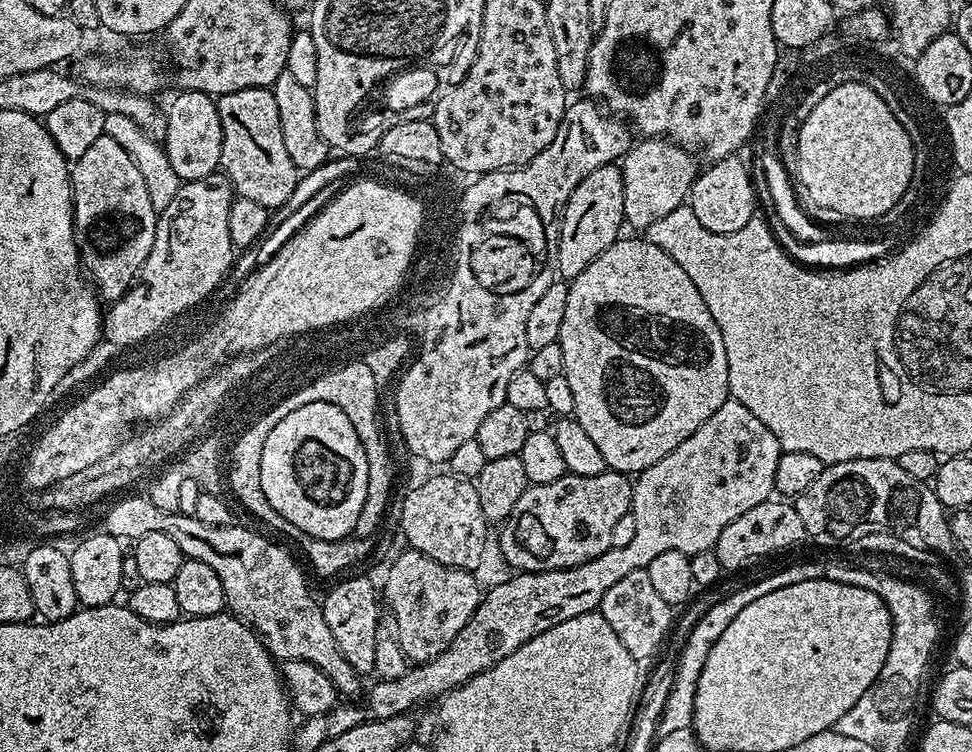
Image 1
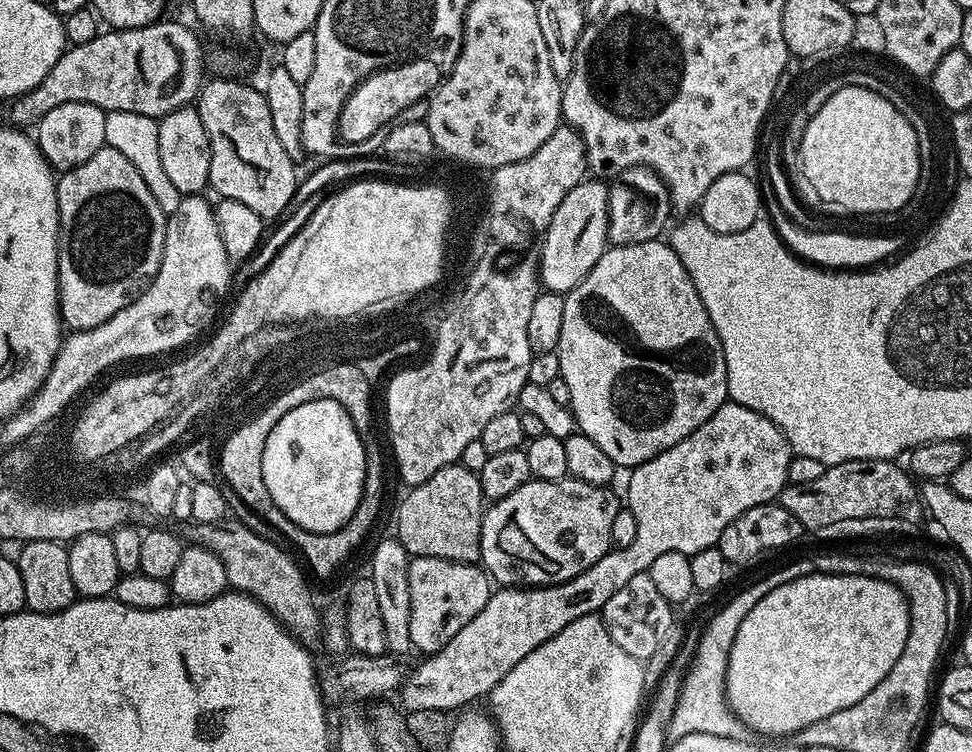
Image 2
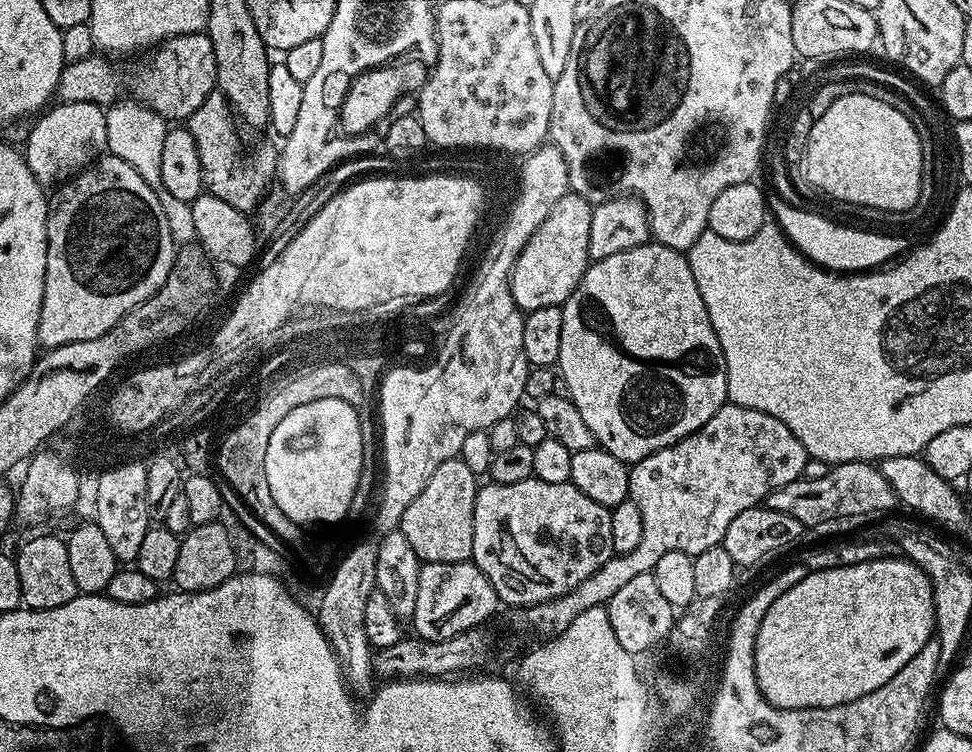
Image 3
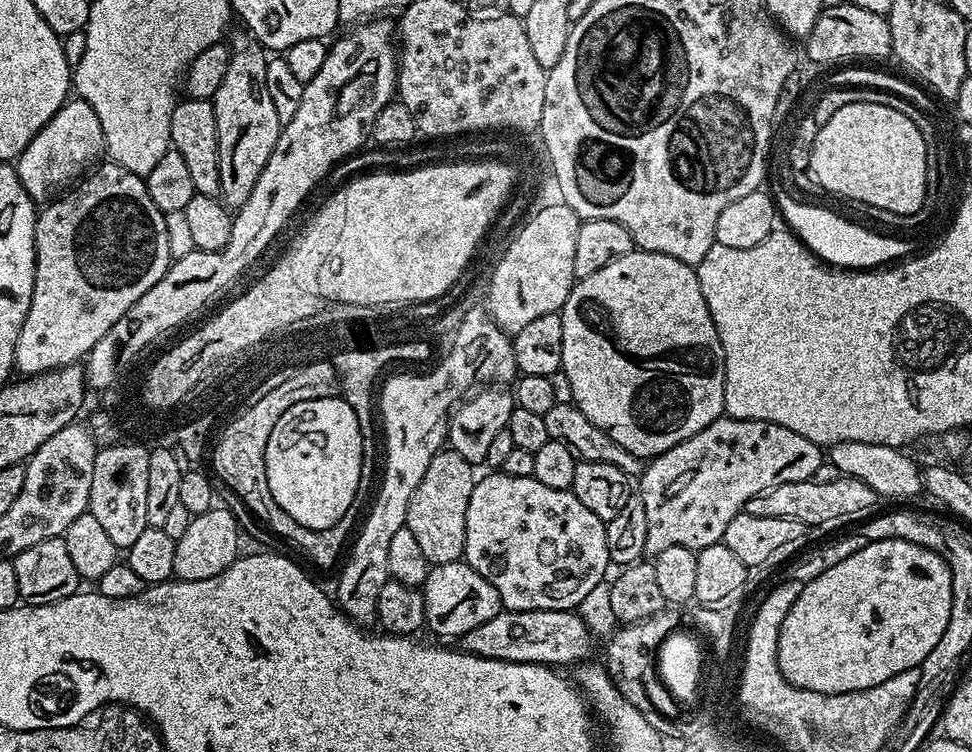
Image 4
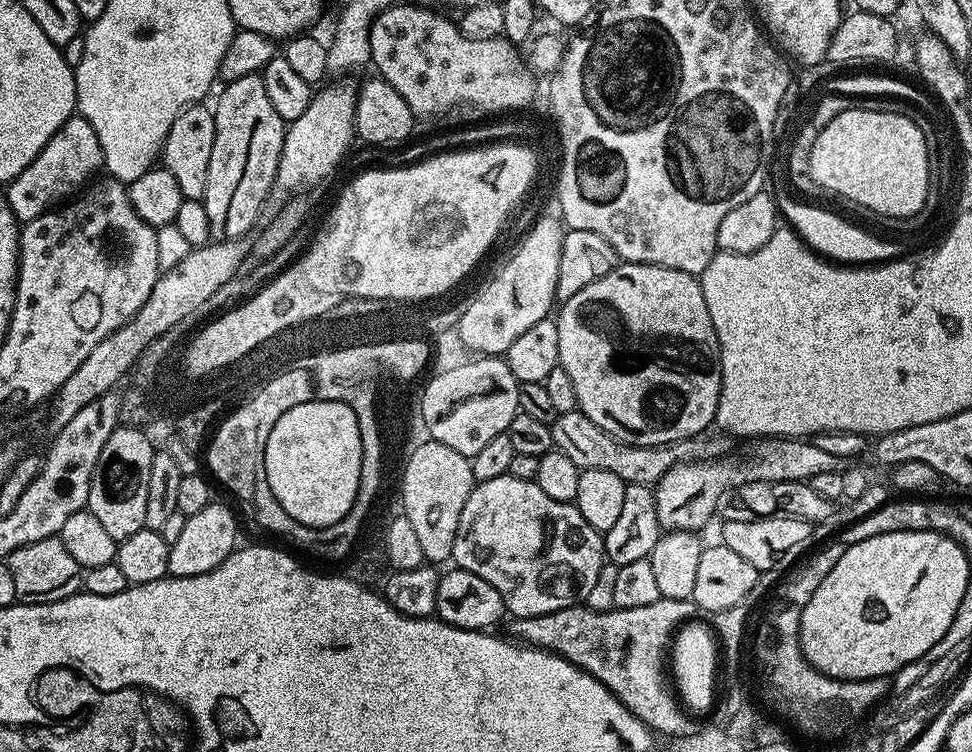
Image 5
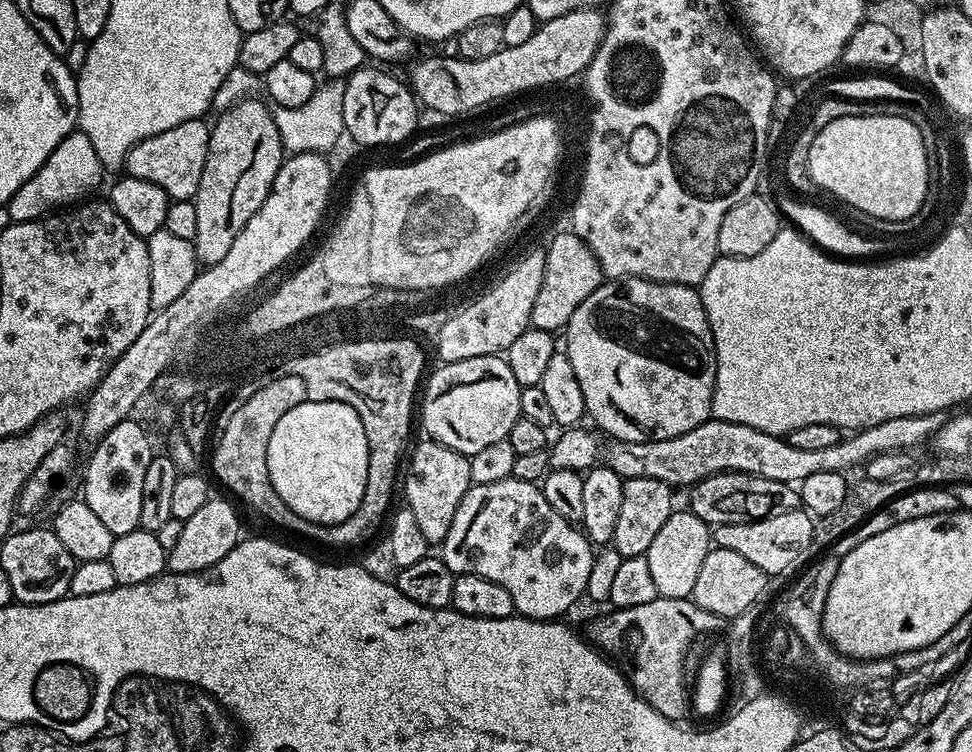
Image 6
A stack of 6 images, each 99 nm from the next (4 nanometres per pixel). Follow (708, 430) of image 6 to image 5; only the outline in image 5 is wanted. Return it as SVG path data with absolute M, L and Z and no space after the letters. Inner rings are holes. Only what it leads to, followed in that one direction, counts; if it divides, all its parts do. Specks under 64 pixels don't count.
M579 409L559 413L550 424L551 434L553 436L553 447L562 453L565 453L572 462L580 469L596 468L598 470L610 470L617 474L618 478L622 478L624 483L654 486L666 474L666 470L670 470L676 464L686 464L694 460L714 460L725 455L724 452L728 448L729 441L723 435L708 436L712 434L701 434L691 436L689 440L679 440L673 444L663 444L662 446L638 447L636 444L622 443L620 440L613 438L609 432L602 430L596 423L586 418L584 412Z

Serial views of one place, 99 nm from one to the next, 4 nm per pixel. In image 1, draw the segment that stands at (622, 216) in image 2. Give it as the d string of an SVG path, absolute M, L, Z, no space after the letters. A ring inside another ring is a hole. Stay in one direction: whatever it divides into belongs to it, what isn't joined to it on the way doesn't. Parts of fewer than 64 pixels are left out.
M644 138L633 143L625 153L621 172L624 178L624 222L629 229L647 230L670 211L683 207L698 175L696 162L687 152L683 145L667 138Z

